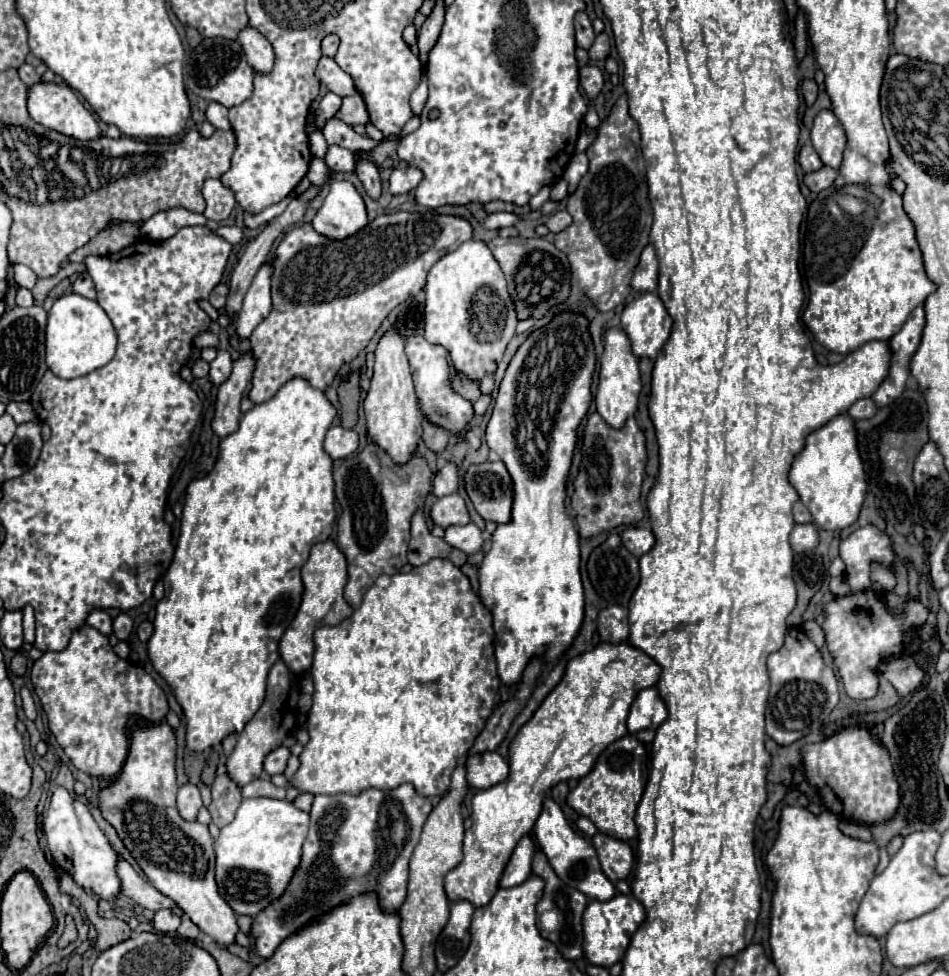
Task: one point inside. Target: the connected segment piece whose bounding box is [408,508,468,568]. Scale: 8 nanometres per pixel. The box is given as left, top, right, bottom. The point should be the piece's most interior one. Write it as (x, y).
(423, 546)

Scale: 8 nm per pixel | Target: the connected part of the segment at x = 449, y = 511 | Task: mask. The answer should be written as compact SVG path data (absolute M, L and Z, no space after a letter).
M448 494L440 500L436 500L436 504L430 510L430 516L434 520L434 524L448 528L448 526L464 526L470 524L470 514L466 508L466 502L460 494Z

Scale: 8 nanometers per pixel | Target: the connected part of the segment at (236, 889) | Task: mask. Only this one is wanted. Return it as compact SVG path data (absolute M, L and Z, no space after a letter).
M248 798L242 800L234 820L220 828L214 840L216 884L220 896L236 914L254 916L270 900L282 896L298 868L308 822L310 816L286 800Z

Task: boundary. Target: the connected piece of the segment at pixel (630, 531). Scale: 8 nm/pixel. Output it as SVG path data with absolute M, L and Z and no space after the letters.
M626 528L622 532L622 542L636 558L640 558L654 546L654 534L648 528Z

